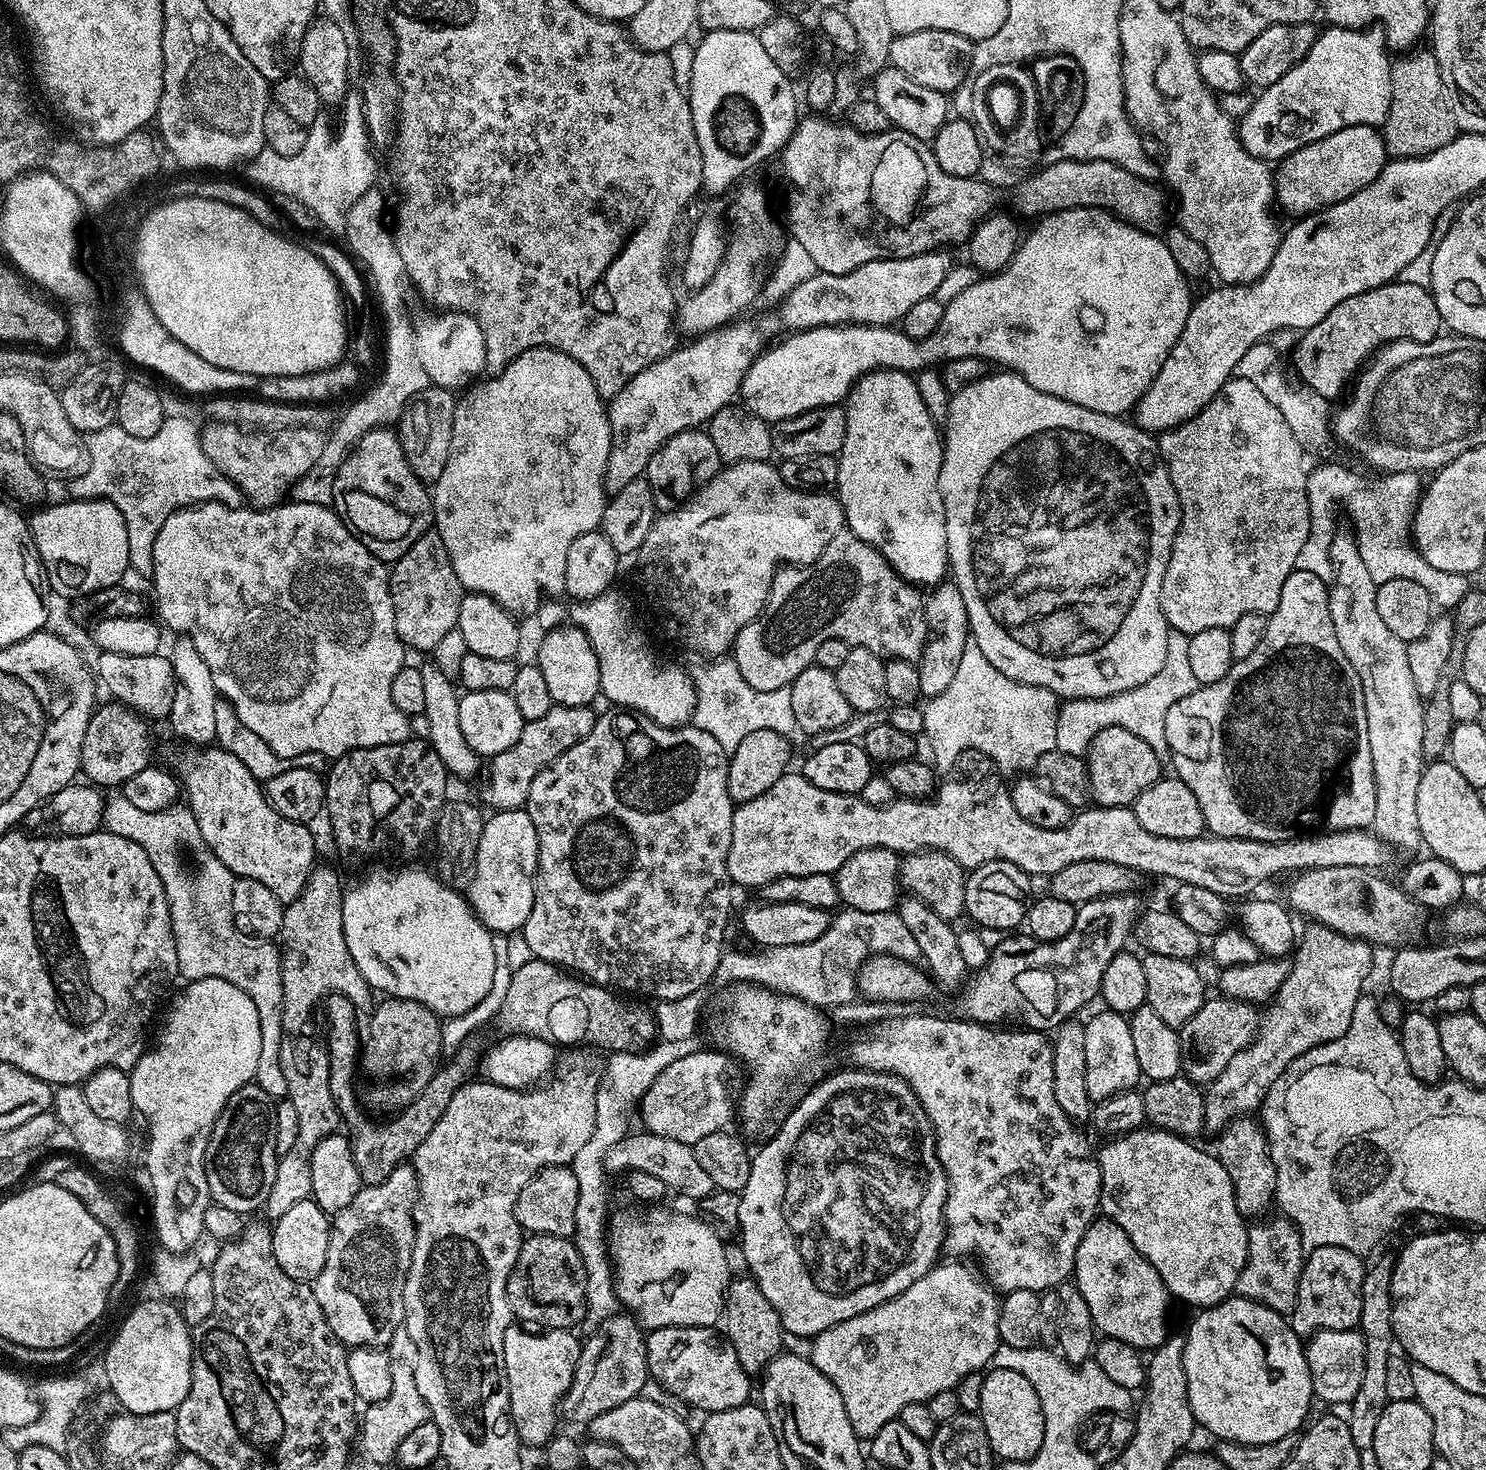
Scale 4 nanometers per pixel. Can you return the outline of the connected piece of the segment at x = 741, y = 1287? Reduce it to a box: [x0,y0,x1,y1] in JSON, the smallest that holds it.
[722,1274,786,1374]

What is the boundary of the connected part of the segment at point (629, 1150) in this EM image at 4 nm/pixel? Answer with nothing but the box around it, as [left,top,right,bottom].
[607,1130,714,1202]

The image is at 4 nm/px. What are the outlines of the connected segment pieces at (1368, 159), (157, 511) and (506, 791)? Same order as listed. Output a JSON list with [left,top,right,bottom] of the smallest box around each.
[[1274,124,1389,217],[67,415,241,573],[484,704,598,810]]

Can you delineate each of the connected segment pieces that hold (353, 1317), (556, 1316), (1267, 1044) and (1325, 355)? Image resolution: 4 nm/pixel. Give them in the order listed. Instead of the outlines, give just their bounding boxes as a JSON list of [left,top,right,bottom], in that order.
[[314,1163,417,1349],[508,1234,587,1329],[1204,922,1373,1134],[1292,282,1441,402]]

